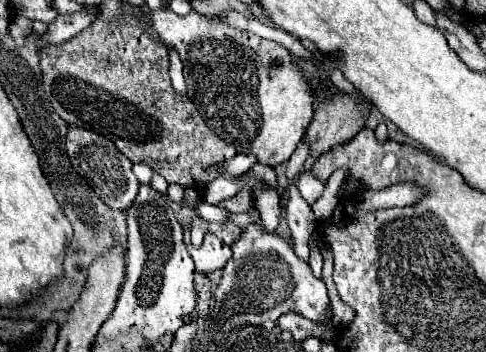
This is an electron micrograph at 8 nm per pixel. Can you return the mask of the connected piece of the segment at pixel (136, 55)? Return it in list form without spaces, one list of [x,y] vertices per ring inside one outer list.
[[[95,20],[81,34],[61,46],[45,46],[39,52],[43,90],[51,102],[51,108],[69,124],[81,126],[109,138],[133,164],[149,162],[149,166],[161,174],[169,184],[181,184],[183,188],[203,190],[211,180],[205,168],[225,162],[235,156],[235,148],[223,142],[203,122],[191,100],[179,98],[169,78],[169,52],[147,32],[139,32],[139,24],[123,24],[123,28],[107,28],[103,20]]]

